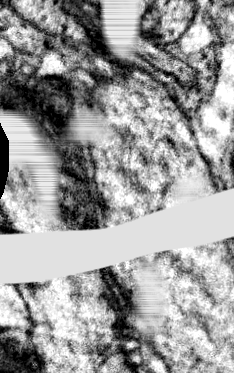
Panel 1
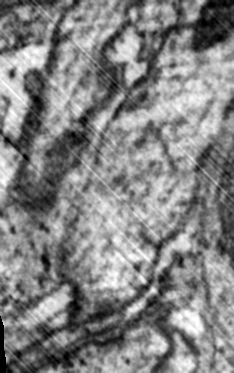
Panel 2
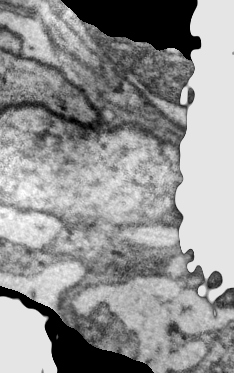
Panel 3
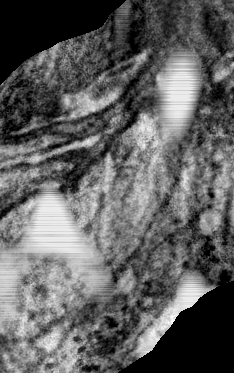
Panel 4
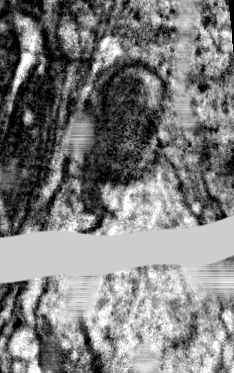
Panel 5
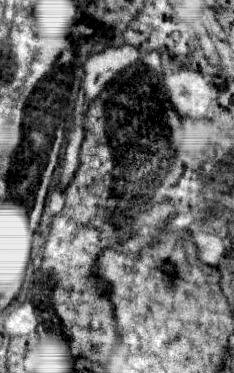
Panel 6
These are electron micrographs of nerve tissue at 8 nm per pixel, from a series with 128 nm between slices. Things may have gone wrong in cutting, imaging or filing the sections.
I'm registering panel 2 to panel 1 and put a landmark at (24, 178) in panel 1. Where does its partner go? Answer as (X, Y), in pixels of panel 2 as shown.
(29, 158)

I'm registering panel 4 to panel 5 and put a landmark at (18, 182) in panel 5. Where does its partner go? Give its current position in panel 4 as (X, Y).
(51, 115)

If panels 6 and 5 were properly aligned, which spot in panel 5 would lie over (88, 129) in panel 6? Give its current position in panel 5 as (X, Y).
(86, 113)

